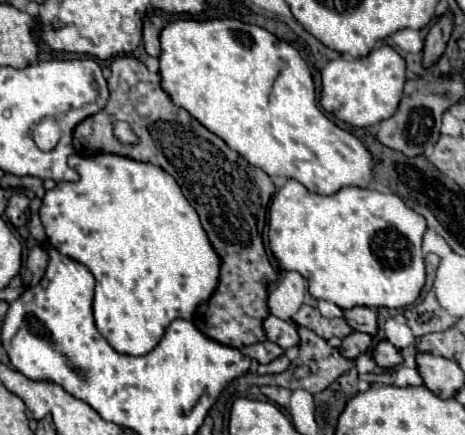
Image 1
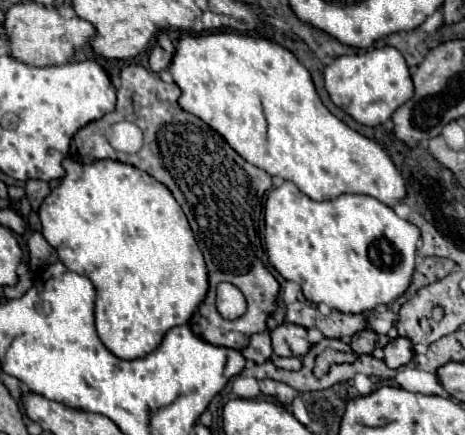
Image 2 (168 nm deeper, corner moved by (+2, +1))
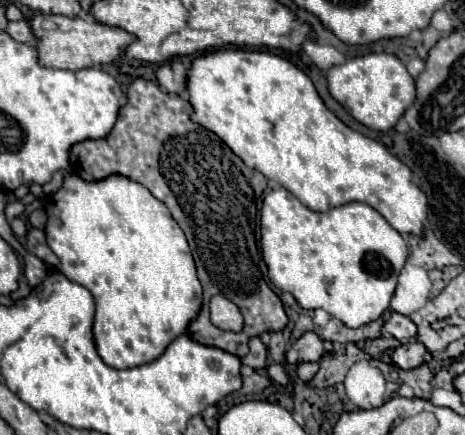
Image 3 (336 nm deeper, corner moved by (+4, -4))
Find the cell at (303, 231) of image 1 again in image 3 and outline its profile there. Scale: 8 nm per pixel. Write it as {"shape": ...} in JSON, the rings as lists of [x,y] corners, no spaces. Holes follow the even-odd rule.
{"shape":[[[286,188],[270,190],[264,196],[260,210],[260,234],[262,256],[272,284],[282,292],[290,292],[302,308],[322,308],[348,328],[360,328],[362,324],[378,320],[382,314],[386,314],[398,284],[398,274],[408,258],[404,238],[372,206],[350,202],[328,212],[312,212]]]}

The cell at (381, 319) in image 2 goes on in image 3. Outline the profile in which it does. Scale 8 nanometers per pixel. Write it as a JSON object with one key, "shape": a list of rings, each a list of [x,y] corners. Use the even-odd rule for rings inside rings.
{"shape":[[[394,312],[394,314],[386,320],[382,332],[384,332],[384,334],[392,334],[392,336],[398,338],[398,340],[412,340],[412,338],[416,336],[418,328],[416,328],[416,324],[414,324],[408,316]]]}

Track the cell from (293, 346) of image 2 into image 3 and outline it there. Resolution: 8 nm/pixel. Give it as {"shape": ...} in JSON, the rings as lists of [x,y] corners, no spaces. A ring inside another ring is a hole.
{"shape":[[[306,332],[298,338],[292,348],[286,352],[286,364],[302,364],[302,362],[320,362],[326,356],[322,338],[314,332]]]}

